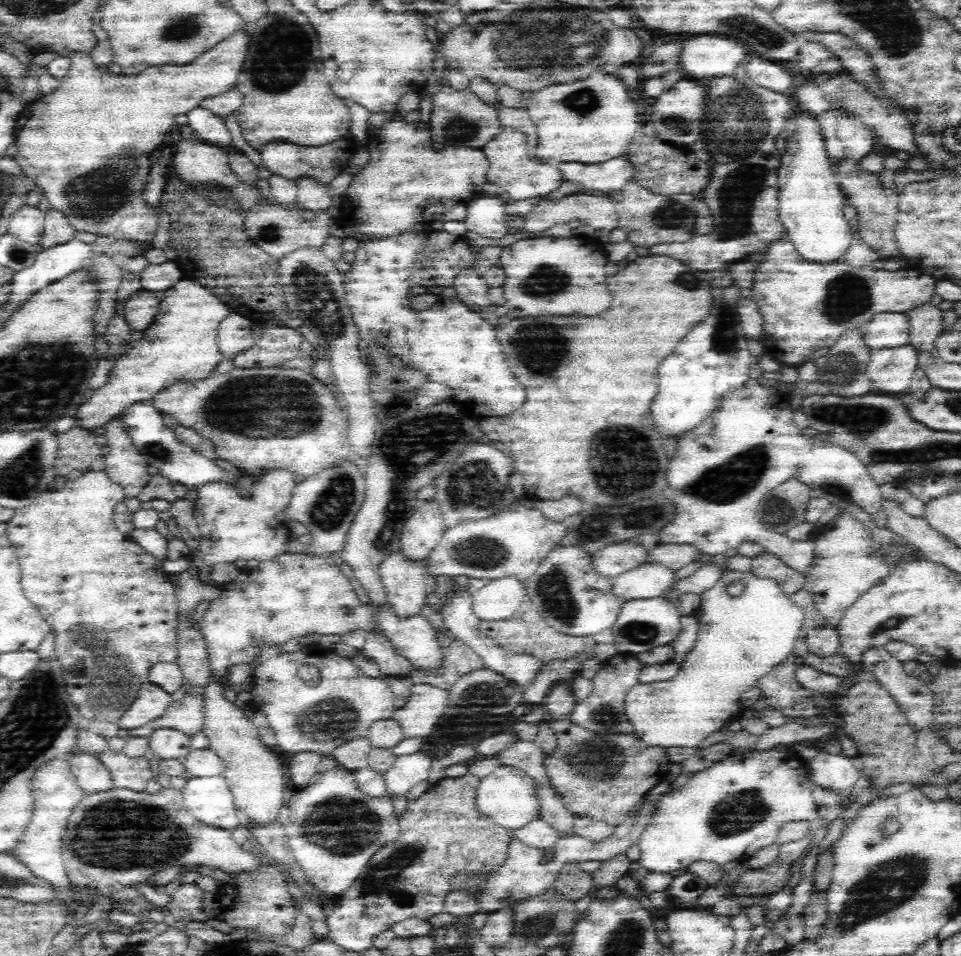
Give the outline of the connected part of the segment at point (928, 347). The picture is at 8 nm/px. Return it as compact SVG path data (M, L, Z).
M930 303L916 306L905 313L909 324L909 344L919 352L937 356L936 338L944 332L942 311Z

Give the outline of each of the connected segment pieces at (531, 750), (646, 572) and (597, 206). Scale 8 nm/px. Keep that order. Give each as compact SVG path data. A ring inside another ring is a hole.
M518 740L495 757L503 765L523 770L530 778L543 786L550 786L550 777L544 767L543 752L535 741Z
M646 561L614 577L611 593L627 601L660 597L675 581L674 572L662 564Z
M588 192L574 196L564 196L558 200L540 200L524 216L522 230L544 232L556 224L566 224L568 218L588 222L595 230L610 231L617 227L617 211L609 195Z

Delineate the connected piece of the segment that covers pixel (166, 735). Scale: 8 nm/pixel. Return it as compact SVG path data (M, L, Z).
M156 728L149 736L149 749L158 759L182 760L191 750L191 737L178 730Z

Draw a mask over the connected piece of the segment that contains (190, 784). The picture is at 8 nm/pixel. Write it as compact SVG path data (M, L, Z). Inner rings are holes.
M222 775L190 777L181 792L186 809L198 822L230 831L240 824L228 783Z

